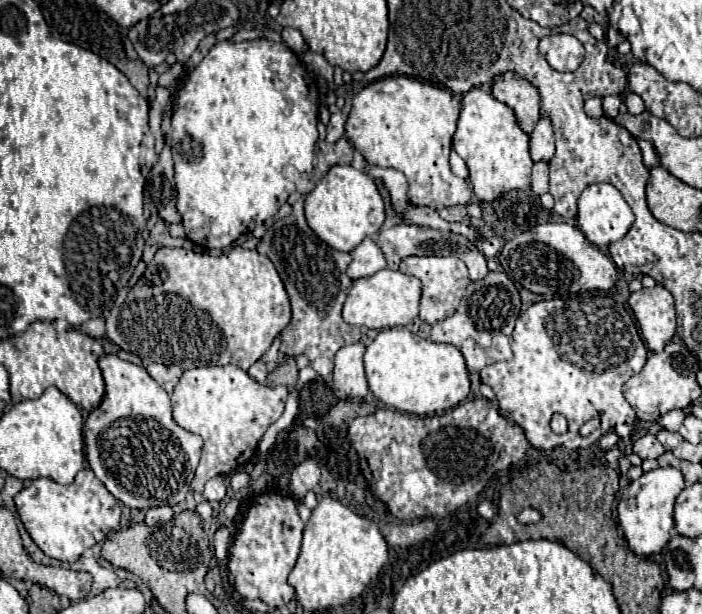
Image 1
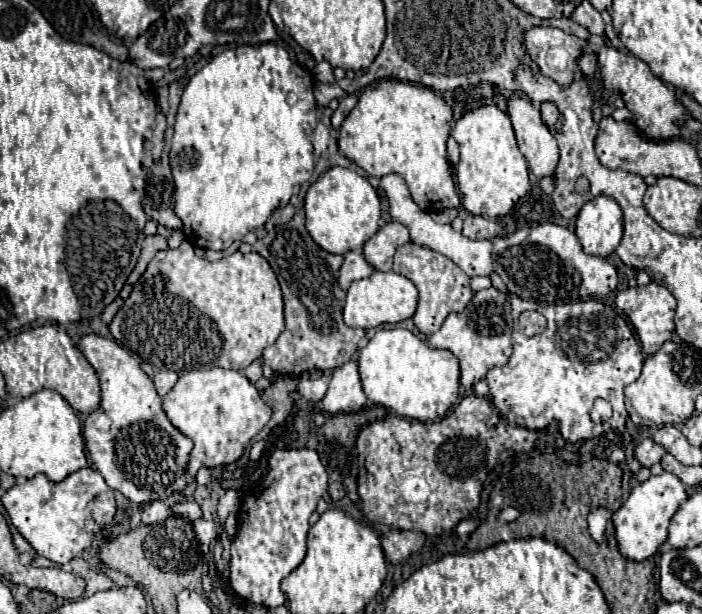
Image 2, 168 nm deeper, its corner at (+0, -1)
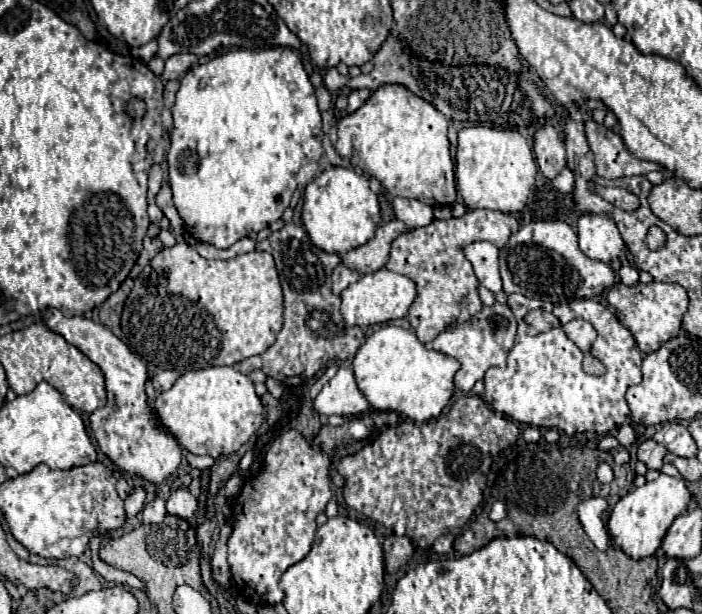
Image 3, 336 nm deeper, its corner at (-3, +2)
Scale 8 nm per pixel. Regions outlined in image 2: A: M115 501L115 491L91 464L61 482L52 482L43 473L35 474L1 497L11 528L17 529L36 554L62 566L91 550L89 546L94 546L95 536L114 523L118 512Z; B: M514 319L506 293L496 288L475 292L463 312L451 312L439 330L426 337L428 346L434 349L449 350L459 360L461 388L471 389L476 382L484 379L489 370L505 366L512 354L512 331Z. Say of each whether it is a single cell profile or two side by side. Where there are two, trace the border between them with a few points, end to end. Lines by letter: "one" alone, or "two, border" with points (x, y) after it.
A: one
B: one

